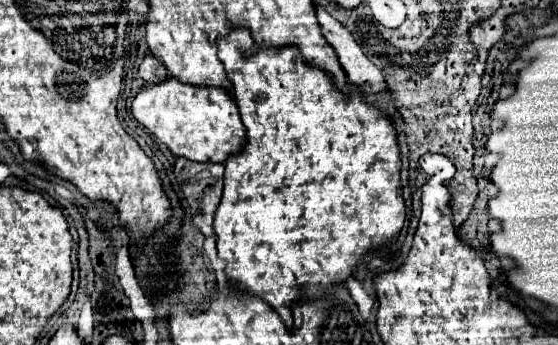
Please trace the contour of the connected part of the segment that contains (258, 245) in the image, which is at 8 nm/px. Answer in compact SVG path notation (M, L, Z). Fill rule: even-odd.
M233 28L227 36L219 36L217 40L217 56L225 64L227 78L233 84L233 96L239 106L241 120L247 130L245 144L241 152L231 154L225 160L225 188L223 188L223 198L221 204L215 212L215 238L217 238L217 250L219 258L225 262L225 274L229 280L237 282L243 290L257 294L261 300L265 300L281 318L287 326L293 326L291 318L291 302L299 300L301 294L307 296L321 296L327 292L331 284L345 282L349 274L353 274L355 266L359 264L361 256L373 248L389 242L399 234L405 222L405 202L401 194L401 152L397 144L397 132L395 124L391 118L379 110L373 104L367 104L363 100L363 94L353 88L351 94L343 94L335 84L333 76L329 76L325 70L311 66L305 62L303 54L299 52L297 46L283 46L283 48L259 48L257 42L253 40L249 28Z

